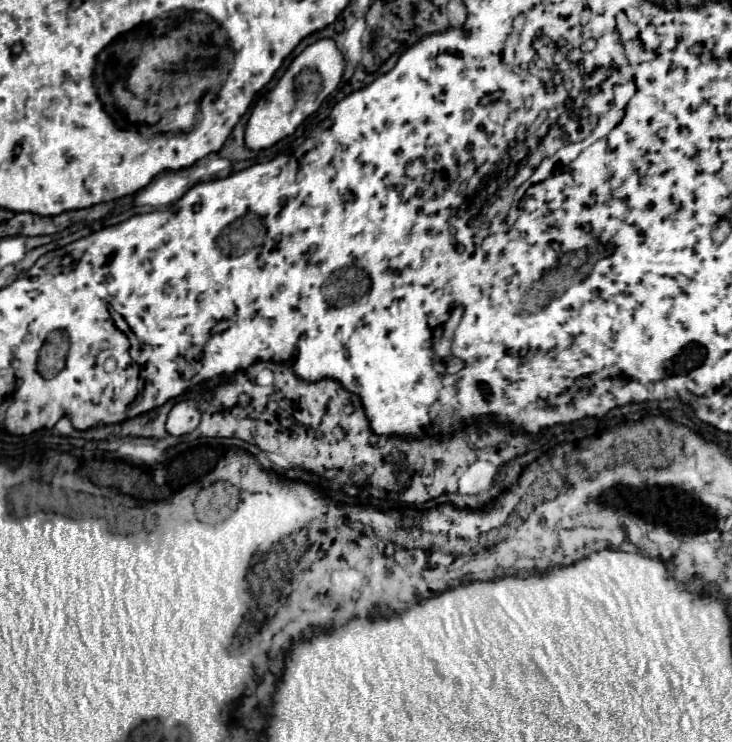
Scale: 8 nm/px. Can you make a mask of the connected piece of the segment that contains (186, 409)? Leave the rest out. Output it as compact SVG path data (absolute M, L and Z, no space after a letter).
M182 400L168 414L166 432L172 434L172 436L184 436L184 434L196 430L201 416L201 412L198 412L198 408L196 408L196 404L192 400Z

